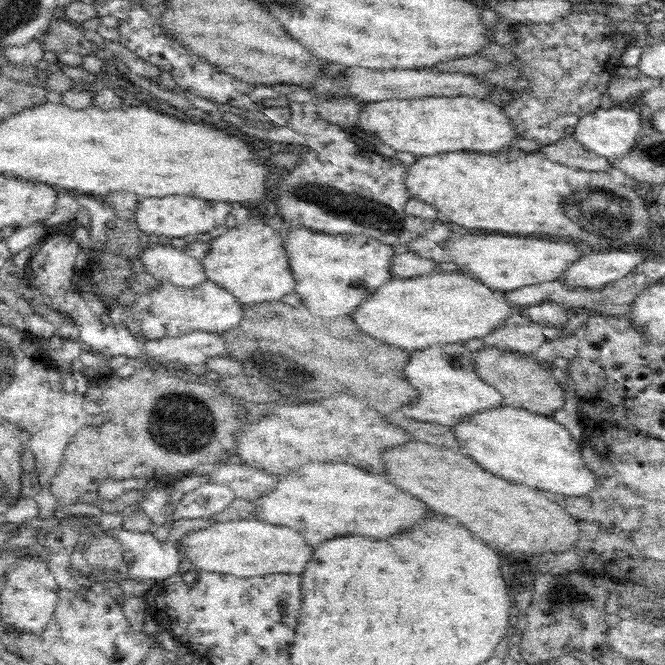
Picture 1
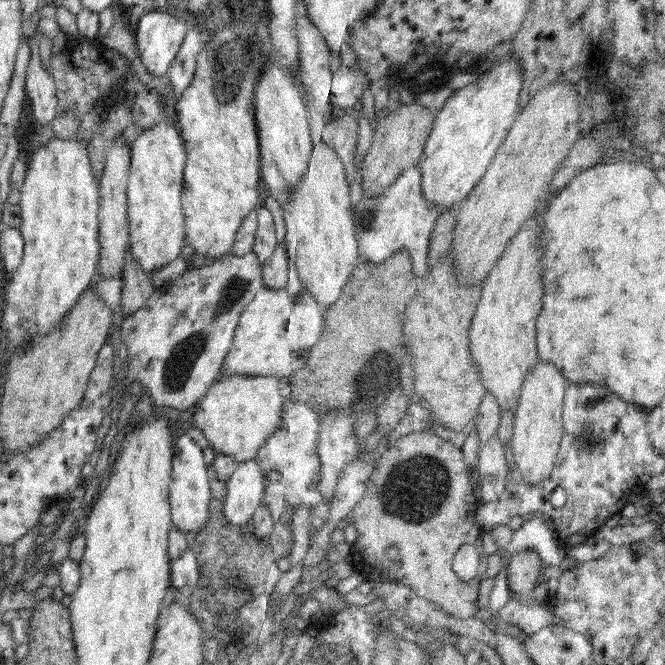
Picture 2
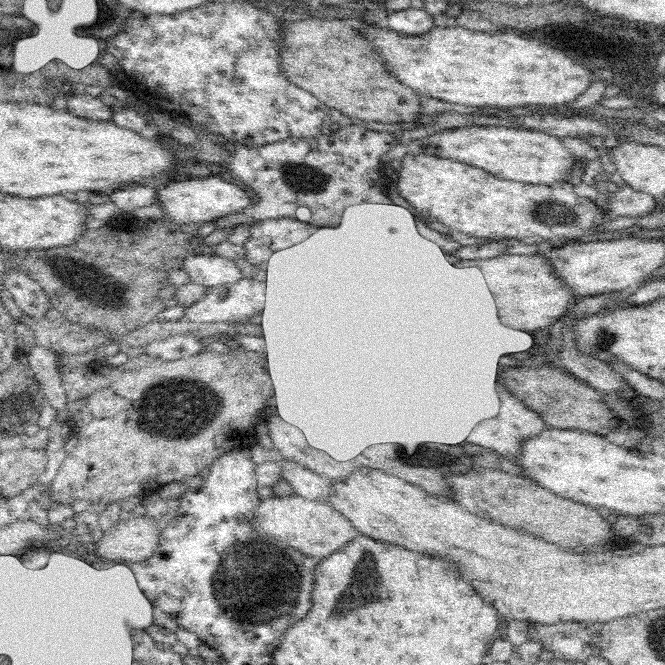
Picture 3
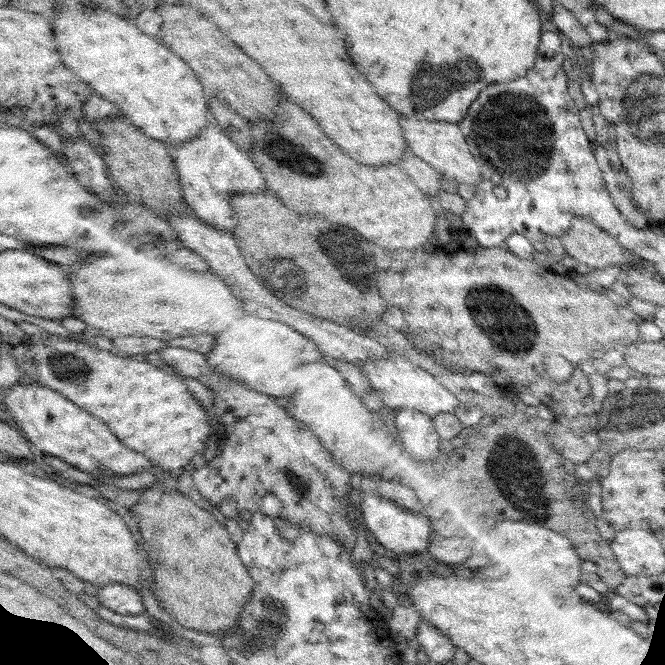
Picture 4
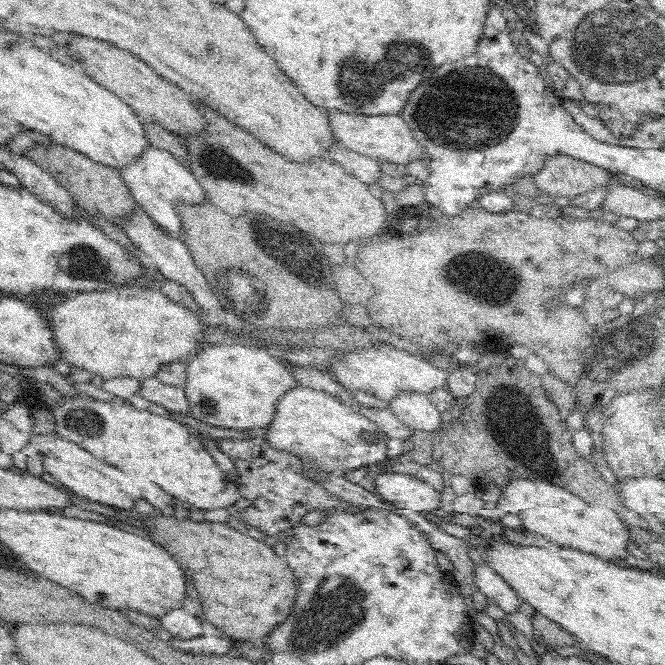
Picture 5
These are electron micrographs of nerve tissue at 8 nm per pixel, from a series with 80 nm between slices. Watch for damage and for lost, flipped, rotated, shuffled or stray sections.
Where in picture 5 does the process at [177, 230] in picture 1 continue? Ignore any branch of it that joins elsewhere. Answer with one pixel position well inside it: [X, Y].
[404, 491]

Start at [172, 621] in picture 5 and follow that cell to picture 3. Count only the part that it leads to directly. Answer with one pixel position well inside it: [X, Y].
[417, 23]

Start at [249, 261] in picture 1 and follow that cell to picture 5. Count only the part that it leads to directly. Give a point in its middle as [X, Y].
[310, 425]

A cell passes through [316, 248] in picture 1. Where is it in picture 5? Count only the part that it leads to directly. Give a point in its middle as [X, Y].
[235, 387]

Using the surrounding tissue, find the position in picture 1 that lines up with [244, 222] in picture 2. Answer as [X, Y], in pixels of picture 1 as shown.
[440, 211]

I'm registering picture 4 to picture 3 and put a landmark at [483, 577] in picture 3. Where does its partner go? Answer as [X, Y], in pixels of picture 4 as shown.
[313, 31]

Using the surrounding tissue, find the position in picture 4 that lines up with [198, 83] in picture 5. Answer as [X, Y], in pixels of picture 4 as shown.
[261, 47]

